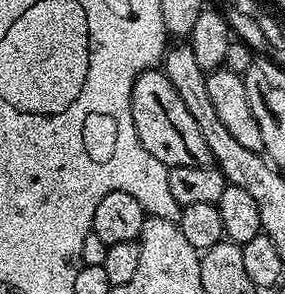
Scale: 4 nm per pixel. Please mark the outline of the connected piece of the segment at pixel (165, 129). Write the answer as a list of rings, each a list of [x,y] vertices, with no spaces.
[[[161,69],[139,74],[131,94],[131,112],[141,145],[145,145],[145,149],[149,149],[149,153],[169,169],[190,163],[207,165],[212,162],[209,145],[205,145],[205,137],[197,121],[193,121],[185,101],[181,101],[177,89],[173,89],[173,81],[169,81]]]

